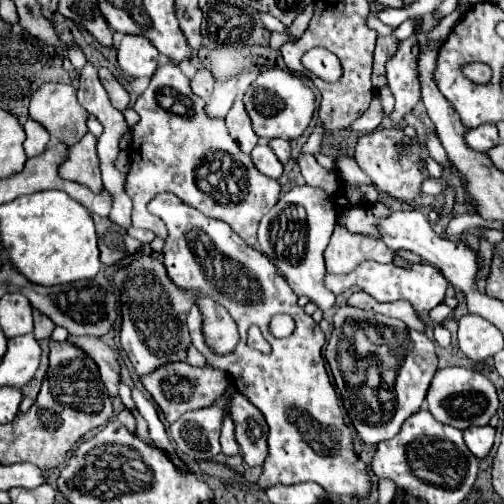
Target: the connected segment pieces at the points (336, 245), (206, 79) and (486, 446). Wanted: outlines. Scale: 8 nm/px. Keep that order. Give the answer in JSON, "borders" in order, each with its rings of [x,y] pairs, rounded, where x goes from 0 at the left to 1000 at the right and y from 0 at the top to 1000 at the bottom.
{"borders":[[[[665,448],[661,472],[645,496],[645,524],[653,544],[692,544],[724,516],[776,520],[780,496],[772,496],[756,476],[736,468],[685,460],[681,448]]],[[[395,139],[383,155],[379,155],[379,179],[399,190],[399,194],[411,194],[419,183],[423,183],[423,151],[415,139]]],[[[935,845],[927,853],[919,853],[919,869],[927,889],[946,905],[946,909],[962,909],[970,901],[970,893],[978,889],[978,873],[982,873],[982,849],[978,845]]]]}

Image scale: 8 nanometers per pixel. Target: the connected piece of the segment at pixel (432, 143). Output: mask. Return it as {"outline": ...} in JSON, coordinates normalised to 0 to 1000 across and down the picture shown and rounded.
{"outline":[[[851,266],[851,270],[847,270],[847,298],[851,298],[851,306],[855,306],[859,317],[867,317],[875,329],[883,329],[883,333],[891,333],[895,341],[903,341],[903,337],[891,329],[887,306],[883,306],[883,298],[879,298],[879,290],[875,290],[875,282],[871,282],[871,274],[867,274],[863,266]]]}

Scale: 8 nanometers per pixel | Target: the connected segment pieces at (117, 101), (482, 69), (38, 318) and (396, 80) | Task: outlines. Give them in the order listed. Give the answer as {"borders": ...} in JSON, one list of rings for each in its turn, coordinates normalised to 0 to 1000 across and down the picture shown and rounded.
{"borders":[[[[196,135],[196,159],[200,159],[204,175],[212,179],[220,206],[224,206],[232,218],[244,222],[244,218],[252,214],[252,206],[256,206],[256,187],[252,187],[252,179],[228,159],[228,151],[224,151],[212,135]]],[[[935,123],[935,127],[923,127],[915,139],[923,151],[935,151],[938,163],[966,163],[974,155],[974,135],[966,127]]],[[[69,615],[65,619],[65,627],[69,627],[69,671],[73,675],[85,675],[85,671],[97,671],[101,667],[101,659],[105,659],[105,651],[109,651],[109,643],[101,639],[101,631],[93,631],[85,619],[77,619],[77,615]]],[[[823,71],[796,79],[788,103],[768,119],[768,131],[764,131],[768,167],[784,190],[784,218],[772,226],[772,238],[780,246],[792,246],[792,238],[800,238],[808,226],[815,226],[823,206],[831,202],[823,119],[827,119]]]]}

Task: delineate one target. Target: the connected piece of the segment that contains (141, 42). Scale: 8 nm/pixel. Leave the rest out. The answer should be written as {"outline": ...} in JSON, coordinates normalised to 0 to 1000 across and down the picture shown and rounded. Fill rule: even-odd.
{"outline":[[[244,71],[232,95],[232,119],[252,151],[300,155],[315,123],[315,103],[284,71]]]}

